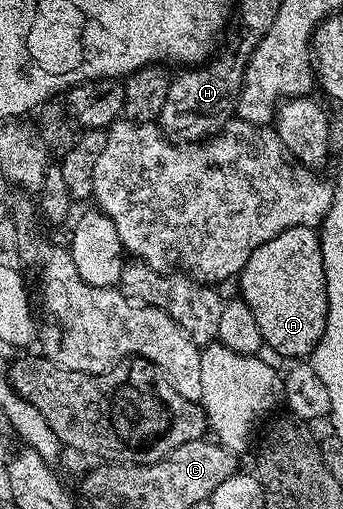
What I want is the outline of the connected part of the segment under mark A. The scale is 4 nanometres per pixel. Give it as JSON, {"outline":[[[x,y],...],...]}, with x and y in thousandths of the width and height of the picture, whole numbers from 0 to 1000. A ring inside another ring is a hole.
{"outline":[[[875,444],[813,456],[720,511],[697,540],[700,591],[717,593],[755,637],[764,674],[843,707],[889,707],[953,644],[953,558],[942,534],[936,462],[915,446]]]}

